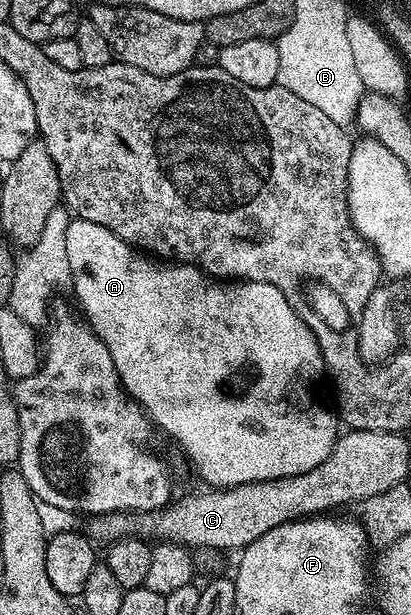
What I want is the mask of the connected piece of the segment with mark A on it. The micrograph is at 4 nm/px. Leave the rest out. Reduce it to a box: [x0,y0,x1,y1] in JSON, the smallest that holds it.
[65,217,340,489]

